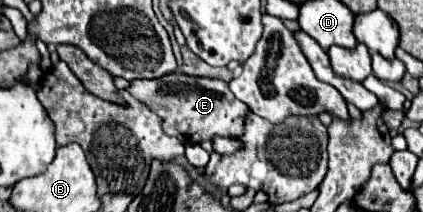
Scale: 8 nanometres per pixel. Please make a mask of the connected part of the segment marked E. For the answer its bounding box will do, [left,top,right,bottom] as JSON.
[126,72,250,144]

